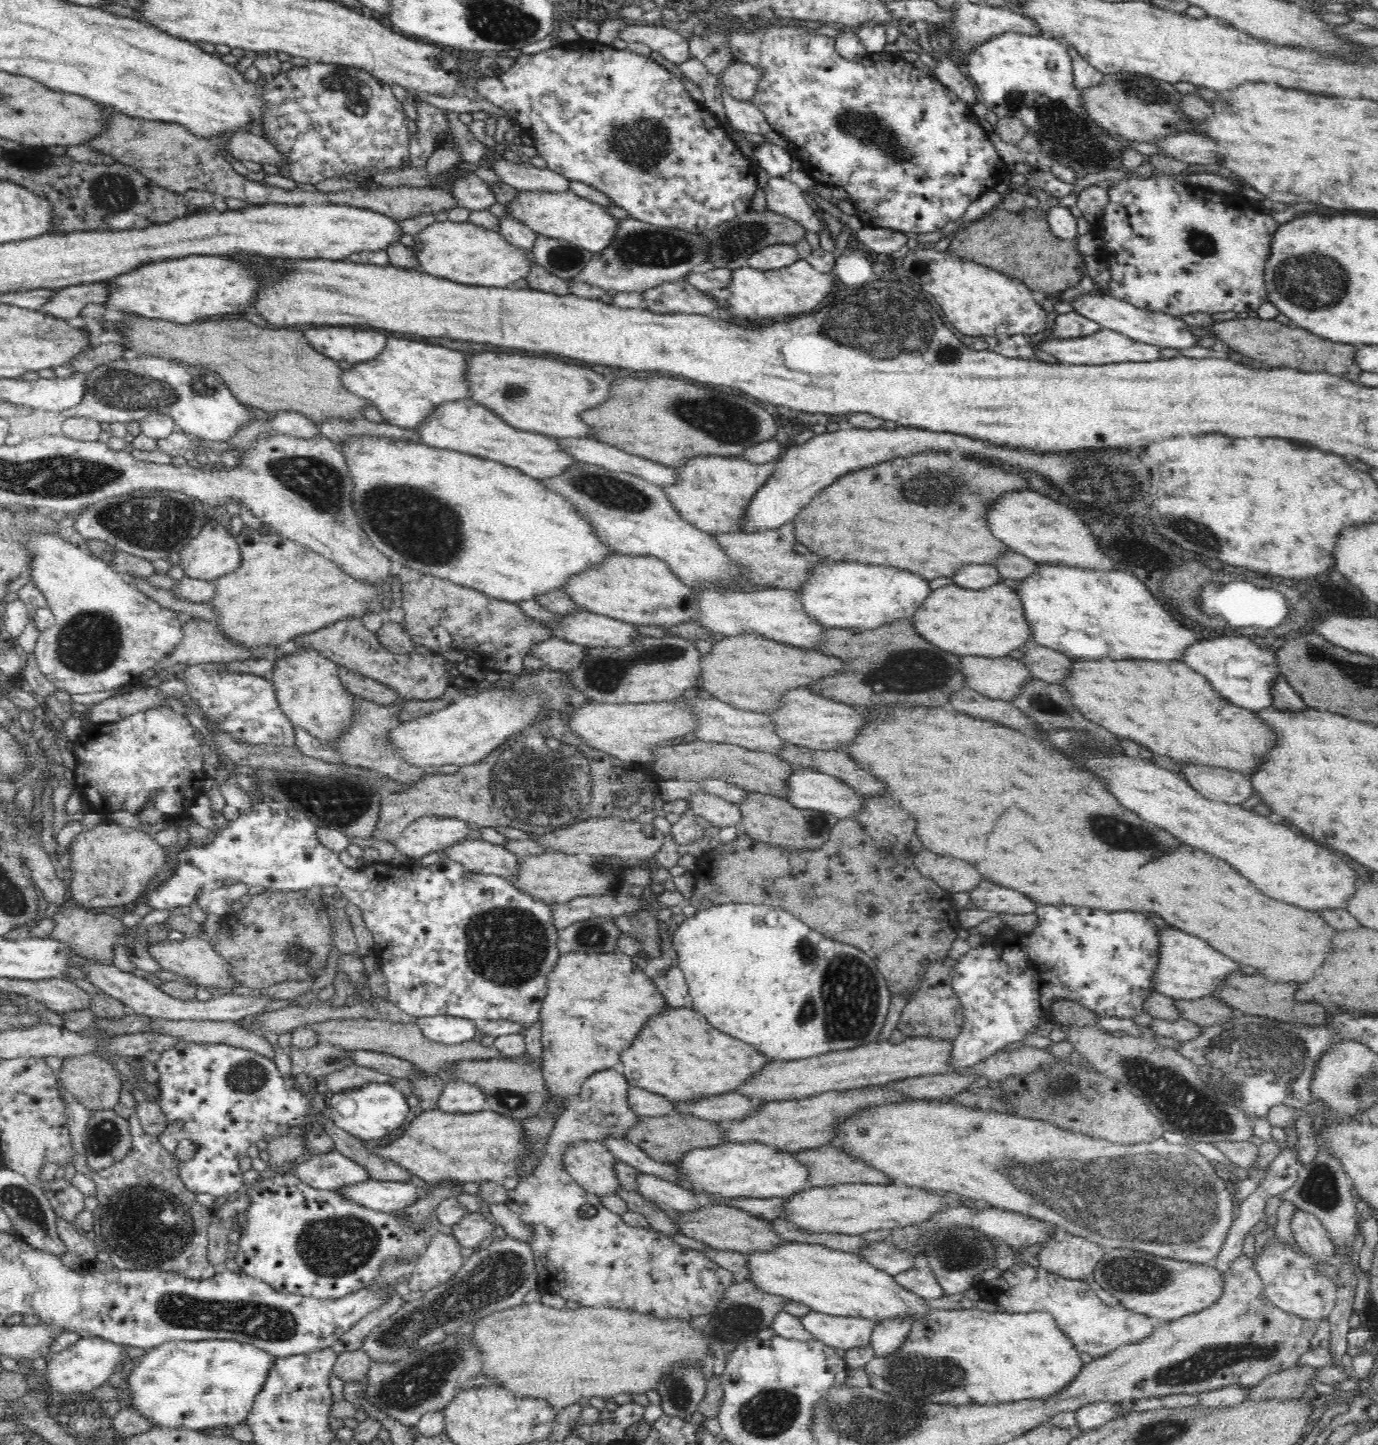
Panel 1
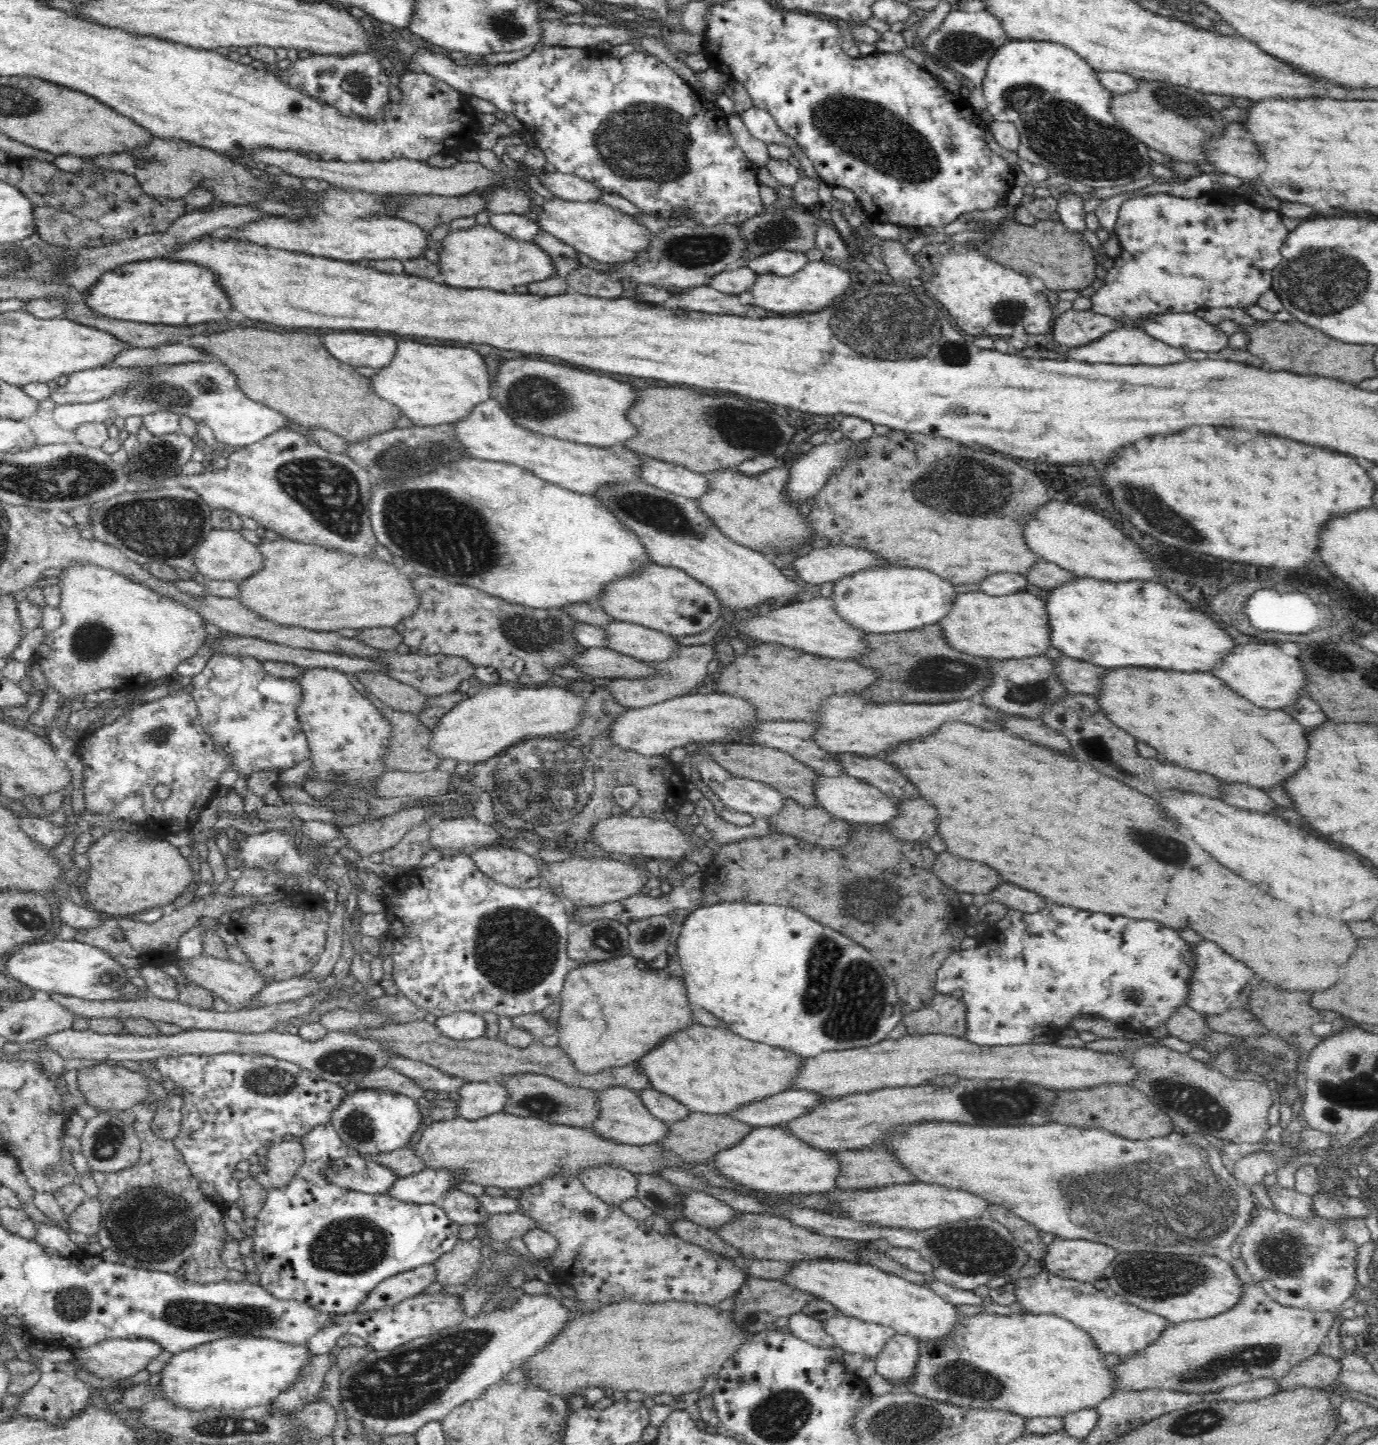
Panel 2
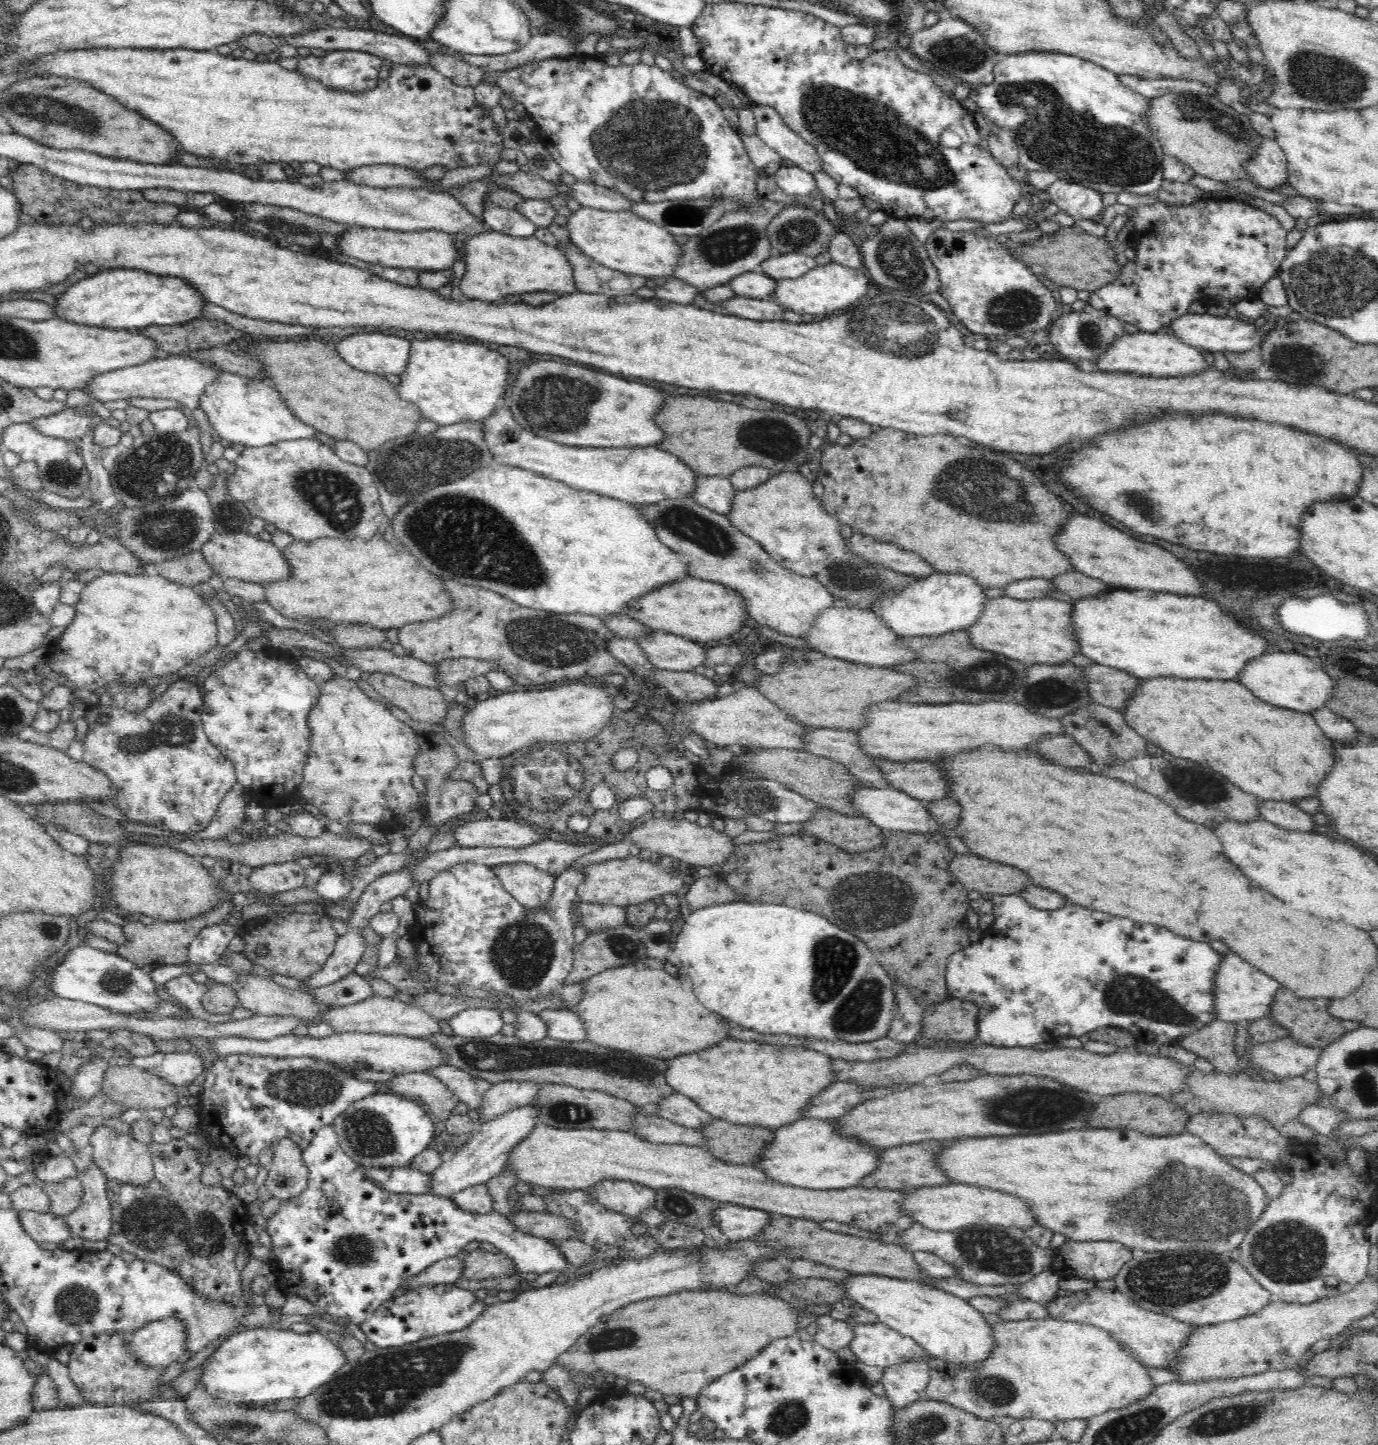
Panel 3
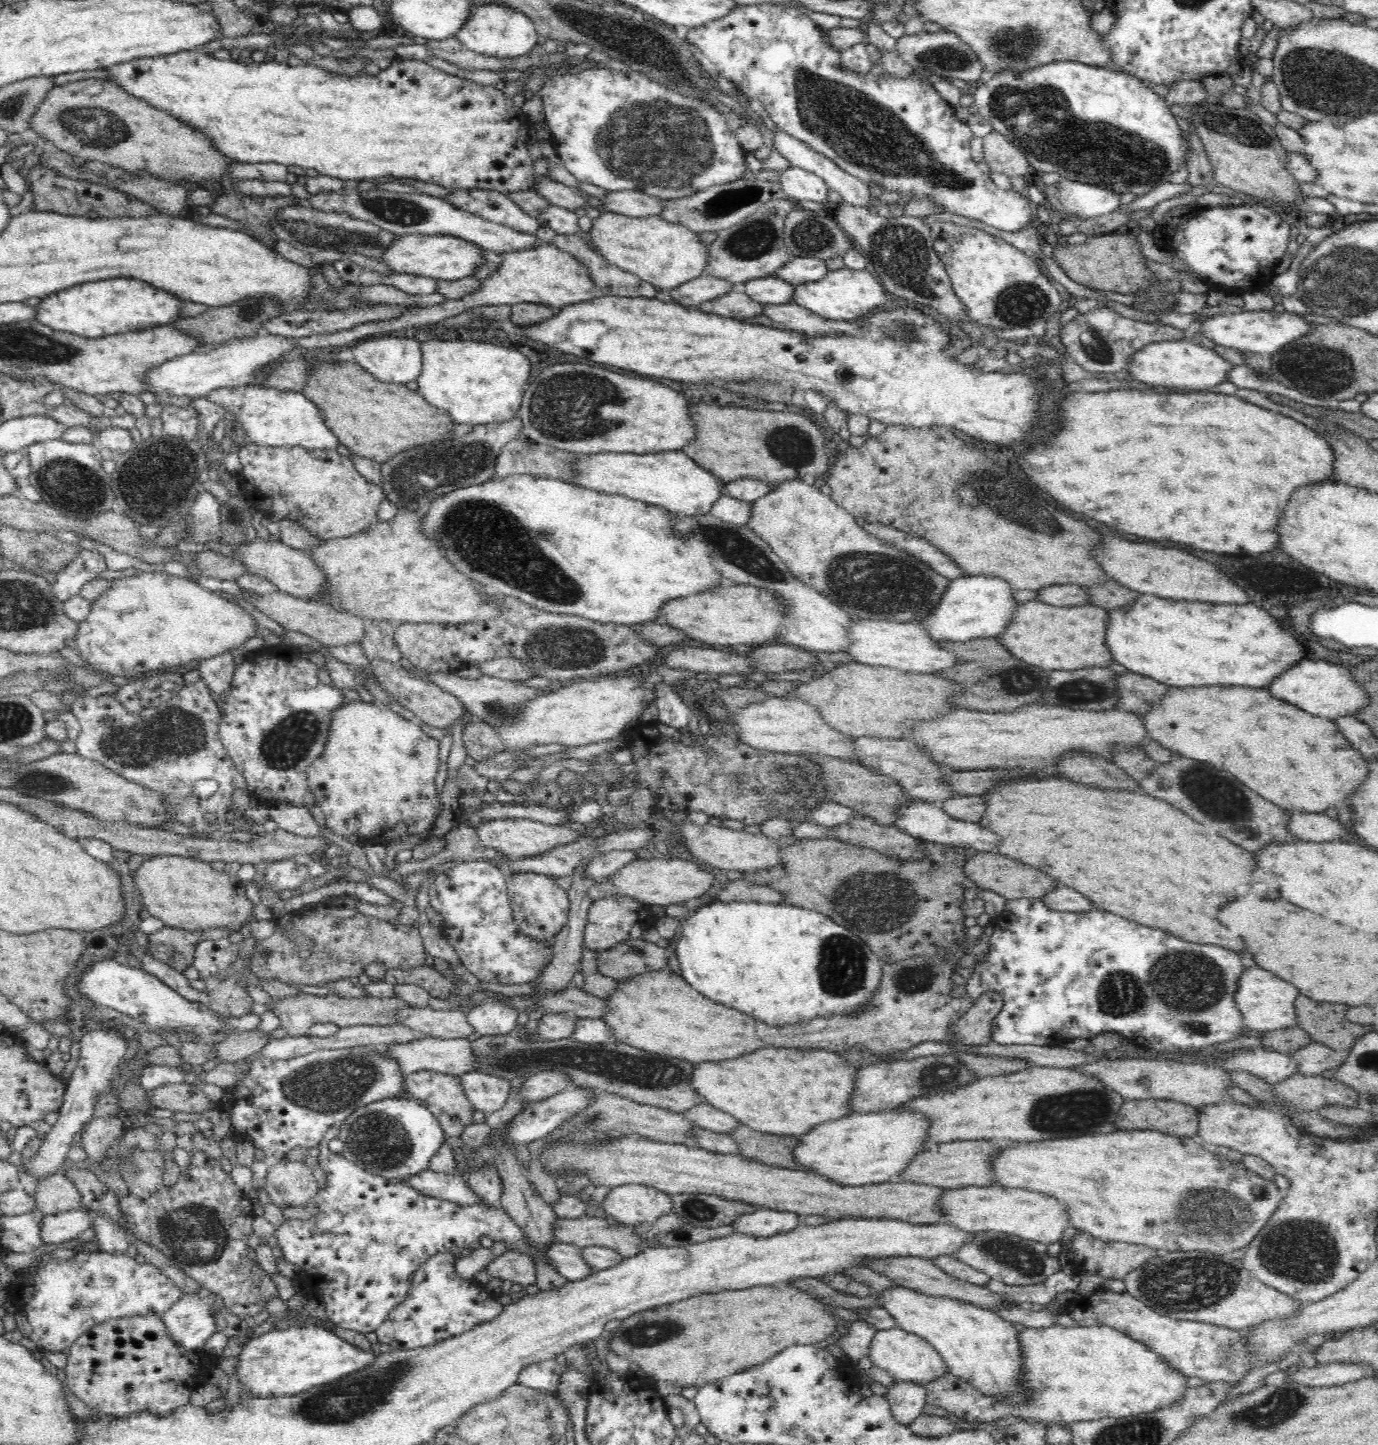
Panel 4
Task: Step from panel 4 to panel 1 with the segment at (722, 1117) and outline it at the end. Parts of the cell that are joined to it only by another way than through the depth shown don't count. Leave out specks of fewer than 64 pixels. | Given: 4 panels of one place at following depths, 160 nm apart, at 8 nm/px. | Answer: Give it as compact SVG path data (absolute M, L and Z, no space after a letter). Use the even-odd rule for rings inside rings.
M631 1086L629 1088L628 1101L632 1105L632 1110L636 1111L640 1116L670 1116L678 1112L676 1103L639 1086Z

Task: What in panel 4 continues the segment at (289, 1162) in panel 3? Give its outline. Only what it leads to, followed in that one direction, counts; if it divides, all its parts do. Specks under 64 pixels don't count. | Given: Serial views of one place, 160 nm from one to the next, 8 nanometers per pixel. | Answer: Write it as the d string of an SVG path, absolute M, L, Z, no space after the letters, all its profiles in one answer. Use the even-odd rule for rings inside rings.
M285 1157L268 1170L265 1190L274 1206L298 1208L310 1205L320 1189L310 1167Z

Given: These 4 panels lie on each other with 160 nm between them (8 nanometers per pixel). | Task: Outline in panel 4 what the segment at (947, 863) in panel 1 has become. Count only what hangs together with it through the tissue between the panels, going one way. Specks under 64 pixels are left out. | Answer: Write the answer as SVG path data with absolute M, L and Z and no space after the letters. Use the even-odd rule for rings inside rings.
M978 851L964 866L965 875L974 880L978 890L992 890L1007 901L1018 901L1021 899L1044 899L1049 896L1060 882L1042 872L1040 868L1032 868L1028 864L1022 864L1014 858L1008 858L1000 853Z

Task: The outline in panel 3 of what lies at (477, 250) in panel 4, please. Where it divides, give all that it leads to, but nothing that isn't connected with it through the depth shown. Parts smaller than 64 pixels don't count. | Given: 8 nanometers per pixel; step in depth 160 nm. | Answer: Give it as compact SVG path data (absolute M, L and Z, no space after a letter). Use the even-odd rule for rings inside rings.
M354 228L346 236L337 239L339 252L358 261L368 261L386 268L402 268L424 272L444 272L460 260L454 236L436 230L401 232L374 228Z

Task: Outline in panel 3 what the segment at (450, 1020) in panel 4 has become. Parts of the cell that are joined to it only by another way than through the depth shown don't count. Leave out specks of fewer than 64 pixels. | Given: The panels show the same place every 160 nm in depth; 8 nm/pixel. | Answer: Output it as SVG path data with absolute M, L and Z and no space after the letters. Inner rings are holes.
M376 994L373 998L368 998L359 1004L337 1007L334 1011L324 1014L320 1020L314 1020L314 1022L320 1021L330 1023L336 1033L380 1033L411 1036L421 1039L441 1034L442 1028L448 1026L448 1019L439 1019L418 1006L413 1006L410 1003L406 1004L406 1002L400 1002L400 1000L386 999Z

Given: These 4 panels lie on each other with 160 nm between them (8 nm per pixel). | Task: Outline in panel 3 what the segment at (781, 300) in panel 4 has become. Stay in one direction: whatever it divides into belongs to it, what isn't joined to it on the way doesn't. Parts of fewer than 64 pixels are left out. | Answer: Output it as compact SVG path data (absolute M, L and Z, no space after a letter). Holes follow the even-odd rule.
M759 269L736 276L730 280L730 285L736 291L737 296L766 300L768 296L773 296L776 292L778 281Z

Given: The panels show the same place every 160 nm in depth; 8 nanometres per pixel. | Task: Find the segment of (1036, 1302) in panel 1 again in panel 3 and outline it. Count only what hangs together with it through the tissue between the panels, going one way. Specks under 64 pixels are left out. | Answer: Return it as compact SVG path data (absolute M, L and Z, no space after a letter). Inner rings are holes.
M1095 1286L1089 1290L1078 1290L1071 1295L1058 1296L1046 1309L1056 1320L1088 1323L1106 1329L1117 1340L1129 1346L1133 1354L1147 1366L1163 1368L1168 1372L1176 1371L1181 1360L1179 1353L1191 1342L1195 1325L1183 1323L1171 1316L1146 1310L1123 1292L1116 1289L1104 1289Z

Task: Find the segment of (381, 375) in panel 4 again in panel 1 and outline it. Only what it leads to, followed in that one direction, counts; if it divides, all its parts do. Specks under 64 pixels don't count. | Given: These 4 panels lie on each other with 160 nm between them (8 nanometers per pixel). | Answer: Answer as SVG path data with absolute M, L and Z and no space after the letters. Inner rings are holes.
M307 328L304 333L316 351L353 364L377 358L385 350L389 335L358 328Z

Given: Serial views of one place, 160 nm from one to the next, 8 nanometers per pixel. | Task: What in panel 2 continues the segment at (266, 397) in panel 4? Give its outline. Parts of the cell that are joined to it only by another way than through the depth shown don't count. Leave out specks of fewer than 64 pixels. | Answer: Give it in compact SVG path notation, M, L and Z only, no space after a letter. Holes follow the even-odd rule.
M220 360L188 362L188 364L160 364L148 366L153 378L144 385L131 389L126 395L114 399L99 400L88 404L58 405L52 414L56 427L66 432L76 431L82 424L102 422L107 419L122 419L128 416L146 416L154 412L174 412L188 416L196 424L206 424L215 438L229 449L248 447L276 432L288 430L288 418L269 406L249 398L236 373L230 371Z

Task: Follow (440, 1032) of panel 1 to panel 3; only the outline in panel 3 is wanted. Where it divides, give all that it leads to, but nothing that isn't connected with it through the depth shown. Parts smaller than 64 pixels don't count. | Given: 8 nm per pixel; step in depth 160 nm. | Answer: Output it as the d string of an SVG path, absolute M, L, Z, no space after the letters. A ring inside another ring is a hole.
M470 1008L448 1019L452 1032L464 1038L494 1036L504 1029L504 1020L498 1010Z

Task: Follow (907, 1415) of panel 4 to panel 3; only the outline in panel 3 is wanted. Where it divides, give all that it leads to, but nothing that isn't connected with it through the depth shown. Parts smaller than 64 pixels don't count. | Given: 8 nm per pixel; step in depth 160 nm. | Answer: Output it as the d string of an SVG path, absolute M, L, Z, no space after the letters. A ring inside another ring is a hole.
M905 1363L884 1369L881 1384L895 1410L904 1411L924 1400L929 1379L929 1364Z

